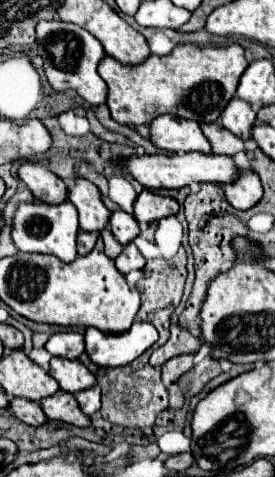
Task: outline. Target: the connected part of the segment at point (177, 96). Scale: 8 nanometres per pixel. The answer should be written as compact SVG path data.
M180 44L170 54L152 54L138 66L124 66L106 56L98 66L98 74L108 84L106 104L112 112L112 118L120 124L140 126L152 122L160 114L174 114L196 122L216 122L226 104L234 98L240 76L246 68L248 60L244 48L238 44L226 48Z

